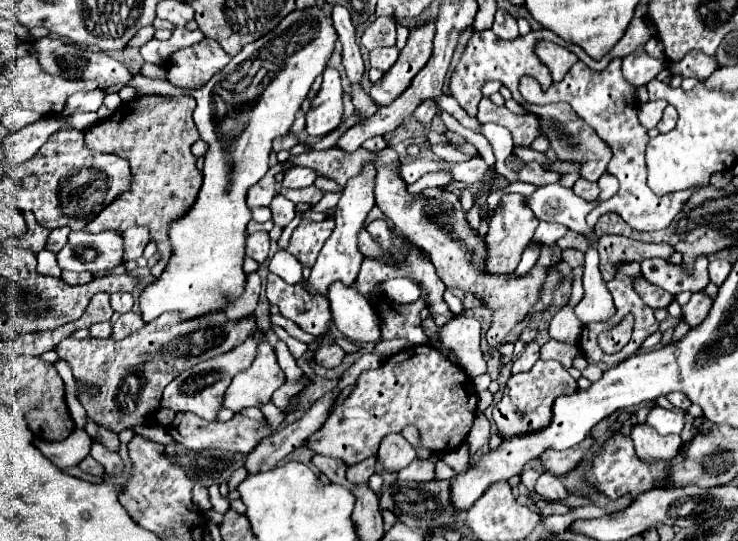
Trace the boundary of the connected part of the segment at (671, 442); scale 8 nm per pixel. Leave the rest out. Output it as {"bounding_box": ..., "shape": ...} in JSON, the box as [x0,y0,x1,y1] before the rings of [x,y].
{"bounding_box":[630,423,682,461],"shape":[[[646,423],[634,425],[630,437],[642,461],[660,461],[660,459],[668,461],[678,453],[678,447],[682,445],[680,435],[660,435]]]}

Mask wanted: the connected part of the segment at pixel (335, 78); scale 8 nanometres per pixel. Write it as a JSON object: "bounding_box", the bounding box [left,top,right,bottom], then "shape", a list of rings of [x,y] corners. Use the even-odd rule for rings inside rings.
{"bounding_box":[306,69,342,137],"shape":[[[336,69],[324,71],[324,83],[320,93],[312,101],[312,109],[306,113],[306,133],[312,137],[324,137],[334,131],[342,121],[342,85]]]}

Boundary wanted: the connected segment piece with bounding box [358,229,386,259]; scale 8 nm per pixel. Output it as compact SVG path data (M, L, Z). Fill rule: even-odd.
M366 229L360 231L358 245L360 245L360 253L362 253L362 257L376 257L376 259L380 259L380 257L386 255L384 249L380 249L380 245L376 245L376 241L372 241L372 237L370 237L370 233L368 233Z

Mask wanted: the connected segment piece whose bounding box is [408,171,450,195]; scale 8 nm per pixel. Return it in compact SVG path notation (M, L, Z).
M440 171L440 173L434 173L434 175L424 175L420 181L416 181L414 185L408 187L408 193L418 195L420 191L424 191L428 187L444 187L446 183L450 183L450 177L448 177L446 171Z

